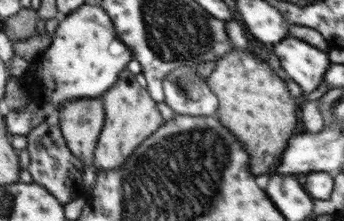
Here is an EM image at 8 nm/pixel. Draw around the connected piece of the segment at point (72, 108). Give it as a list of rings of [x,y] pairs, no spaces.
[[[78,98],[59,108],[59,126],[66,147],[83,166],[95,166],[94,151],[105,121],[100,98]]]

